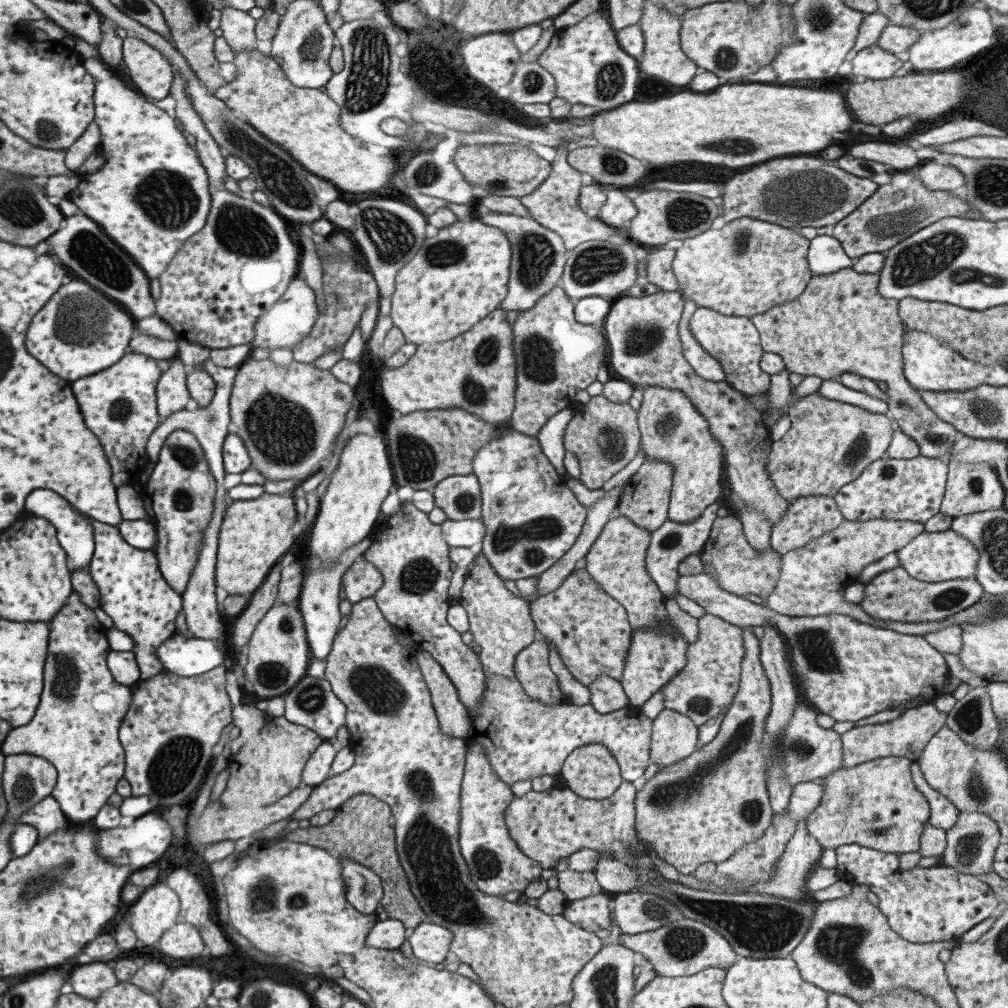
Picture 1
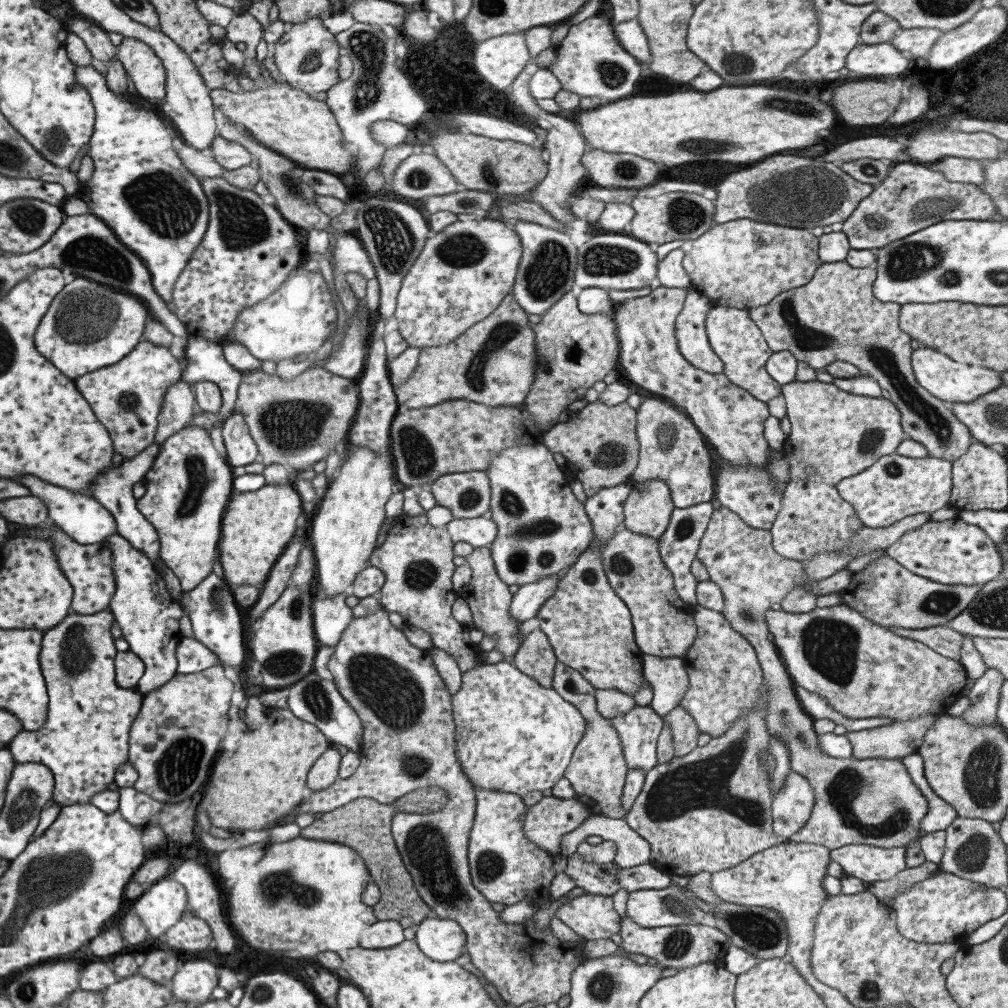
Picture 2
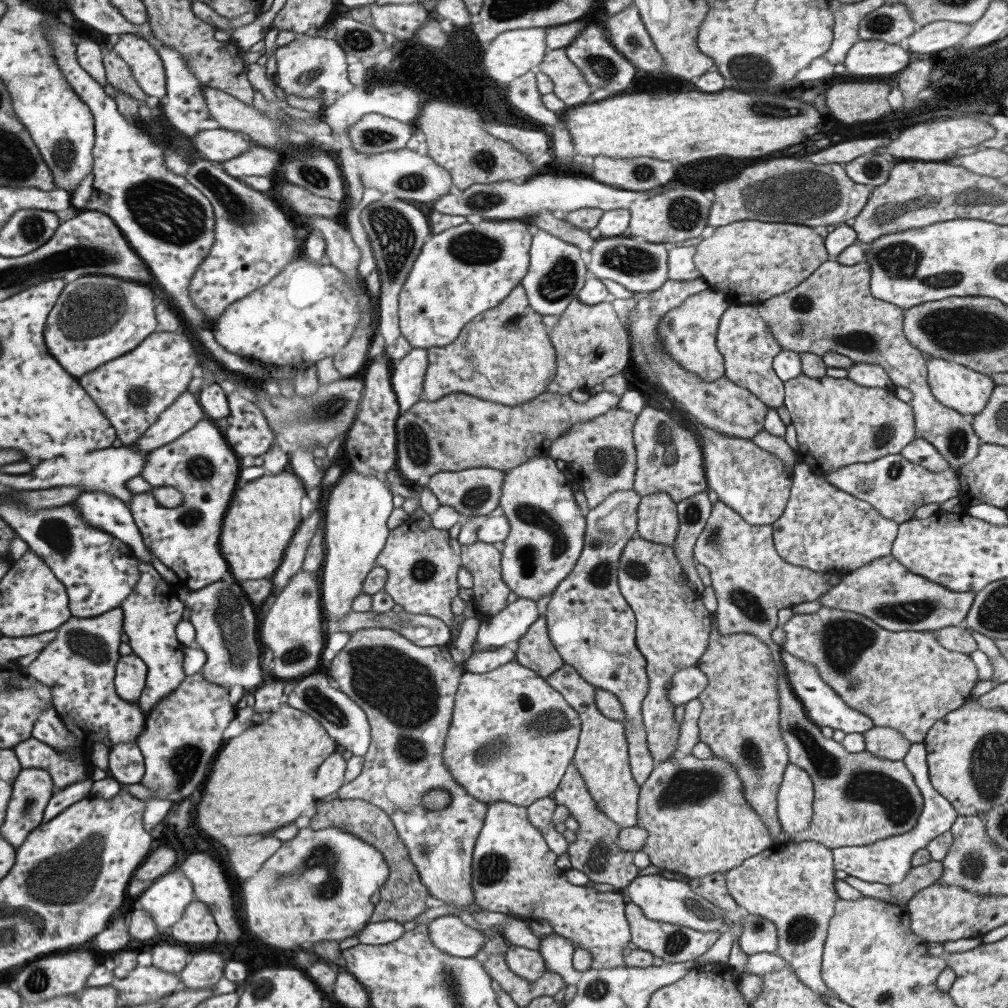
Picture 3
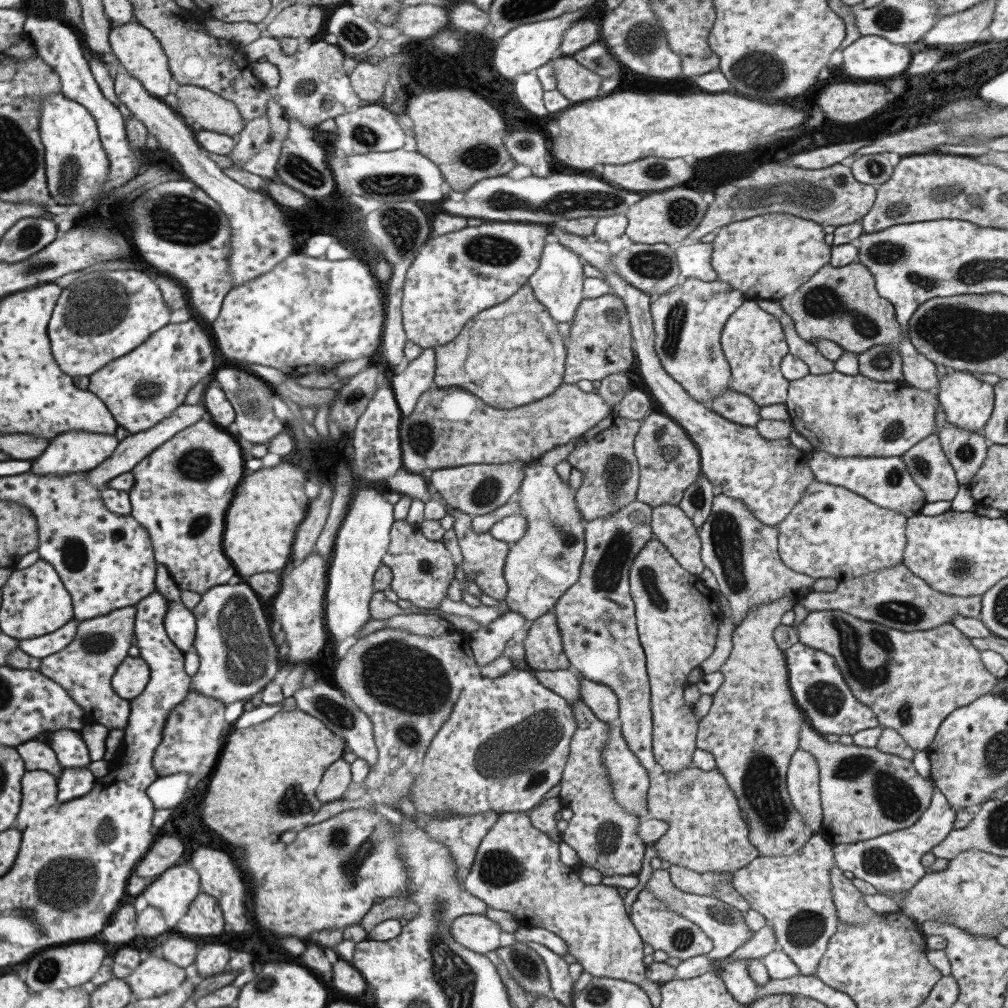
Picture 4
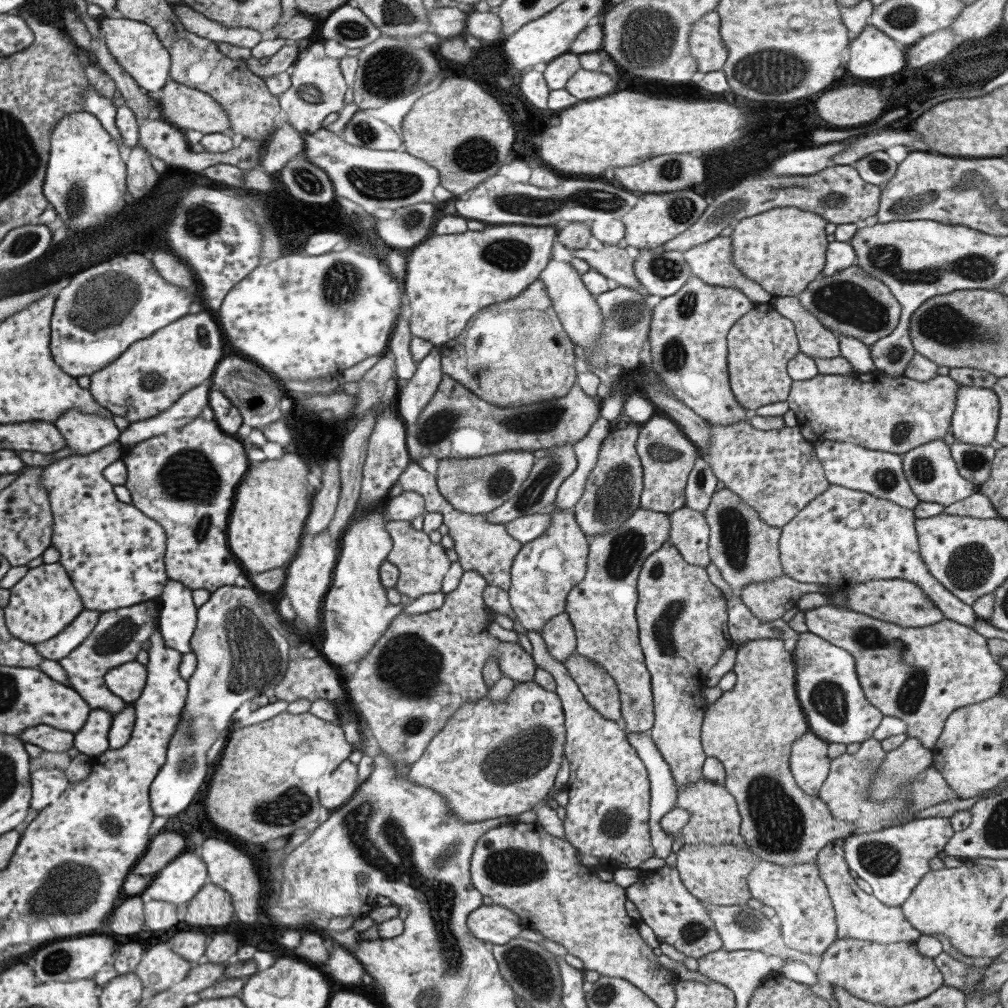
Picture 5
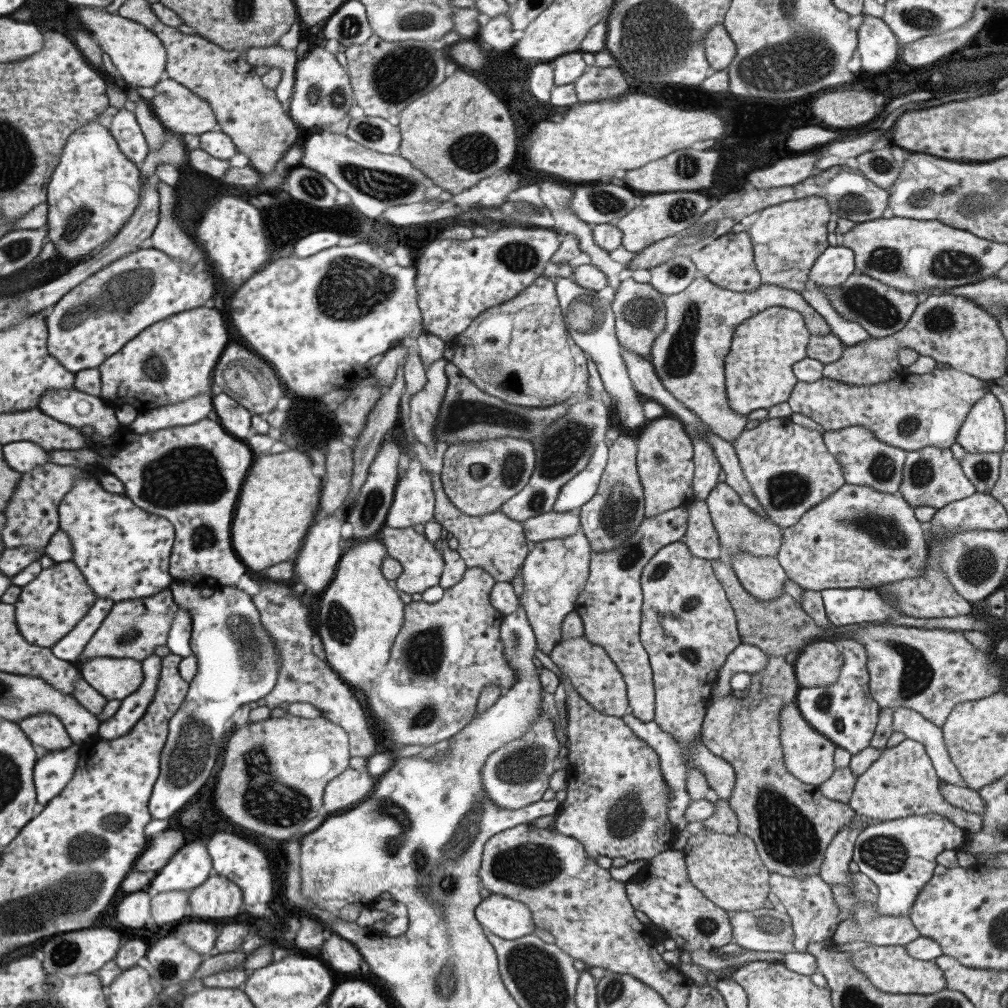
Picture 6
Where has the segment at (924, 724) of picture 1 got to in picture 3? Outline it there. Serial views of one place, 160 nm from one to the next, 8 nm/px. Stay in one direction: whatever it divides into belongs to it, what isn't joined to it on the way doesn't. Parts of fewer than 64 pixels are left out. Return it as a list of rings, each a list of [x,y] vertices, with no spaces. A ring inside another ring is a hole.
[[[872,726],[861,736],[865,744],[864,751],[879,758],[889,759],[891,762],[902,760],[910,748],[910,743],[905,741],[899,731],[885,726]]]

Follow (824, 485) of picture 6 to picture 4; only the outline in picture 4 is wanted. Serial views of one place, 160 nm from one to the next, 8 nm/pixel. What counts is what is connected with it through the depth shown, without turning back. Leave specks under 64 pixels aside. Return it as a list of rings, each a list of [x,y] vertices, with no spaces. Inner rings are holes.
[[[560,223],[551,224],[547,226],[548,233],[554,235],[558,242],[565,246],[573,253],[583,259],[589,265],[599,269],[603,274],[602,279],[613,290],[613,295],[621,298],[621,304],[625,305],[626,314],[630,322],[631,331],[631,346],[634,358],[639,367],[640,377],[649,388],[651,396],[659,402],[661,412],[671,419],[673,419],[685,432],[686,435],[694,442],[697,447],[698,461],[700,462],[700,473],[715,486],[721,488],[721,494],[727,498],[733,498],[747,507],[750,513],[761,522],[763,525],[776,526],[779,524],[789,513],[793,506],[799,501],[799,498],[808,487],[808,484],[814,481],[813,473],[807,467],[805,462],[806,455],[802,455],[801,451],[791,442],[788,437],[780,438],[779,440],[765,440],[759,436],[755,427],[741,426],[729,421],[723,417],[715,414],[709,407],[704,406],[702,403],[693,400],[684,390],[680,384],[677,384],[667,373],[663,371],[660,361],[657,359],[654,351],[654,332],[652,327],[652,318],[650,315],[650,302],[648,296],[643,292],[629,286],[625,280],[615,271],[611,271],[609,266],[609,259],[611,259],[611,252],[607,248],[606,243],[601,243],[595,235],[589,237],[579,237],[563,232]]]

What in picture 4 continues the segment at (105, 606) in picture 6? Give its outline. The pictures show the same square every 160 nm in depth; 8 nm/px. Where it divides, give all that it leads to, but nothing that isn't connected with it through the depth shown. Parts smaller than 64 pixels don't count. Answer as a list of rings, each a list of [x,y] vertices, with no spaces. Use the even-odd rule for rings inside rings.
[[[78,619],[69,621],[63,628],[41,637],[20,640],[20,648],[32,657],[48,657],[68,648],[77,636],[79,630]]]

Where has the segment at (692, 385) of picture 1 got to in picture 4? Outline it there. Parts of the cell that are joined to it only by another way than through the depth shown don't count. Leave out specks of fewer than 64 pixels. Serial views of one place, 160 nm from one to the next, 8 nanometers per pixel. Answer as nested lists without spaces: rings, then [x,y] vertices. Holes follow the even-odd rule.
[[[730,389],[716,396],[710,402],[709,409],[726,421],[746,427],[754,427],[760,419],[760,407],[748,396]]]

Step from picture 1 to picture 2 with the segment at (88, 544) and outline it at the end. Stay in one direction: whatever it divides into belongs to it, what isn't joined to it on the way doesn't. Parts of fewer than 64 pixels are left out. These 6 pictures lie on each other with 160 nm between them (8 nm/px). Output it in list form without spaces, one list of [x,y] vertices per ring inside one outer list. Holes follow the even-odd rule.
[[[26,474],[20,476],[20,482],[32,490],[32,494],[41,498],[50,510],[49,520],[61,526],[67,534],[81,544],[97,544],[108,540],[112,534],[118,534],[116,516],[103,504],[89,495],[79,494],[65,487],[45,482],[38,476]]]

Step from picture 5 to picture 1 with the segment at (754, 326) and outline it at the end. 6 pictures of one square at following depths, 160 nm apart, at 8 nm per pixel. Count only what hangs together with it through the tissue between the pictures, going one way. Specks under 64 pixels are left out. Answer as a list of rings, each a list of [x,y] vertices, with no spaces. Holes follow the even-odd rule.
[[[697,307],[689,319],[689,330],[706,354],[717,360],[725,374],[725,380],[742,394],[768,392],[770,374],[760,370],[759,359],[763,356],[757,329],[747,317],[725,316],[711,309]]]

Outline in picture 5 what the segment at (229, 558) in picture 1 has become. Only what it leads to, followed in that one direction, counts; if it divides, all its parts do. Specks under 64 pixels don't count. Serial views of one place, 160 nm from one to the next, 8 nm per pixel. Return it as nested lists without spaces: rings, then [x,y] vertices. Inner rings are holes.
[[[293,452],[279,460],[252,462],[237,486],[233,508],[227,522],[227,546],[244,574],[257,574],[287,565],[293,558],[303,522],[309,514],[313,488],[307,482],[307,466]]]

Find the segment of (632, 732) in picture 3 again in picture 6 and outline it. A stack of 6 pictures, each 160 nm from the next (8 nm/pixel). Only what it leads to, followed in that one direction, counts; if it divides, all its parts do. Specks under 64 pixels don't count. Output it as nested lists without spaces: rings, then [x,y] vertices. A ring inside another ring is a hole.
[[[685,506],[645,516],[627,542],[605,552],[590,551],[588,577],[577,595],[574,611],[583,623],[583,637],[600,646],[614,662],[626,684],[627,706],[639,722],[653,721],[654,684],[648,654],[641,646],[640,627],[642,590],[640,572],[644,564],[663,546],[681,540],[687,530],[688,512]]]

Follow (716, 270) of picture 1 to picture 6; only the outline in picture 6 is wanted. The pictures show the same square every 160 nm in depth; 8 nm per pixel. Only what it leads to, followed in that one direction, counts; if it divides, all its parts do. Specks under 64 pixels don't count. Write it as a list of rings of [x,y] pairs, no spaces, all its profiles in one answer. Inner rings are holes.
[[[803,197],[761,209],[755,222],[747,228],[747,233],[745,232],[749,236],[749,242],[751,242],[753,263],[760,274],[760,284],[769,284],[801,294],[810,285],[809,270],[829,246],[826,238],[826,225],[832,213],[824,197]]]

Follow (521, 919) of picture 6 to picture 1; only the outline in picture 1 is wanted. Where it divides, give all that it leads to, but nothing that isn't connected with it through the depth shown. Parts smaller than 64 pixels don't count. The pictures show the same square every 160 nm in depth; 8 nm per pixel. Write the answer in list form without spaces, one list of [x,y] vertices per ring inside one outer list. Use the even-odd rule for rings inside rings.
[[[420,922],[408,931],[406,940],[409,942],[413,955],[430,964],[443,962],[449,951],[452,934],[444,926],[430,922]]]

